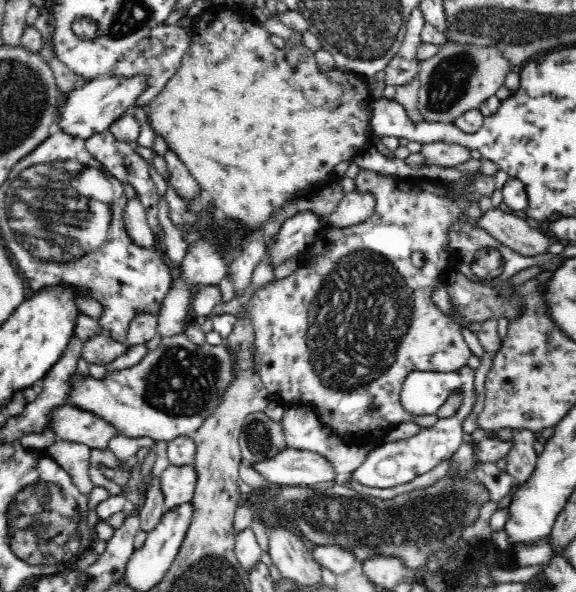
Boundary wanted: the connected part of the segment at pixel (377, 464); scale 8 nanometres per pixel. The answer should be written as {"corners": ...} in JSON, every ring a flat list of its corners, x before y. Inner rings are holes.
{"corners":[[464,366,456,372,426,372,422,371,422,378,436,378,440,380,454,380,454,388,460,388,463,400,455,416,449,418,440,418,432,427,423,428,418,435,406,440,397,440,394,442,384,442,379,447,372,449,366,460,357,470,352,472,352,478,368,488,388,489,404,485,414,478,430,472,434,466,438,466,442,460,450,458,462,444,462,422,472,413,477,396,474,389,474,372,469,366]]}

